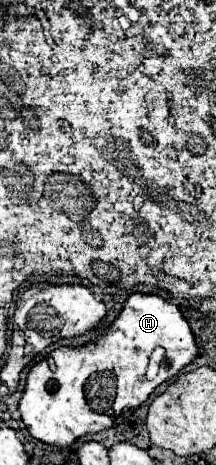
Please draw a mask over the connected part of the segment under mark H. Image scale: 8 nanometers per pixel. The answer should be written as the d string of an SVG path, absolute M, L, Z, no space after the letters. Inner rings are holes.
M133 292L123 302L123 308L117 314L117 318L105 328L105 334L101 334L93 342L87 342L85 346L59 346L47 358L33 364L33 368L27 374L25 390L19 402L21 420L33 438L53 446L71 446L79 436L99 432L113 424L123 422L125 408L131 410L141 406L161 382L173 378L195 356L197 356L195 338L179 308L157 294ZM155 348L163 348L165 354L159 362L159 372L147 374L149 360Z

